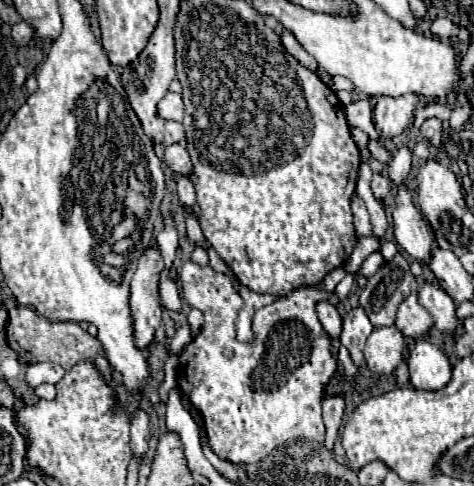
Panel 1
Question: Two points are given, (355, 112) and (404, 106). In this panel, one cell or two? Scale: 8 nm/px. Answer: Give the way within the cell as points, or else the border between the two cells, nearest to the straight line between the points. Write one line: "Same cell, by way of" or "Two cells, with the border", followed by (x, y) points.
Two cells, with the border (373, 101), (373, 121), (376, 130), (380, 132), (380, 136), (382, 136), (382, 138), (386, 140), (388, 143)

